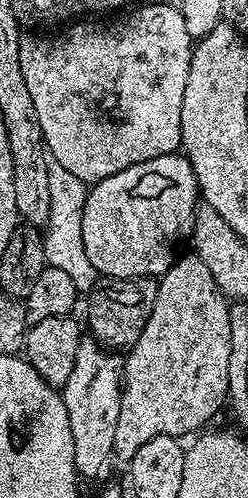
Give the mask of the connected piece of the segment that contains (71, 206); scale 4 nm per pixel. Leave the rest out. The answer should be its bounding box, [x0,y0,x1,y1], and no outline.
[43,158,98,293]

